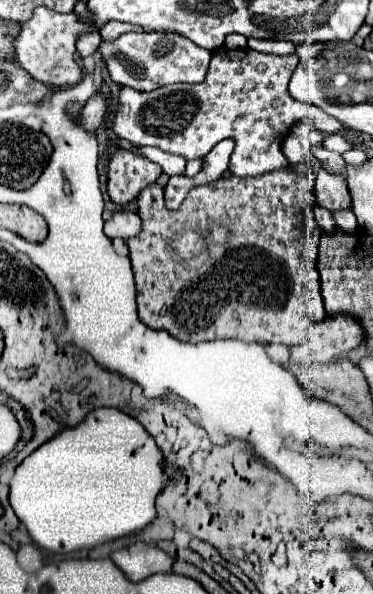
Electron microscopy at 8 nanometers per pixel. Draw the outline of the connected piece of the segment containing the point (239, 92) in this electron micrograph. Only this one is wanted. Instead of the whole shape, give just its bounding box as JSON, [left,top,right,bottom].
[113,49,343,177]

